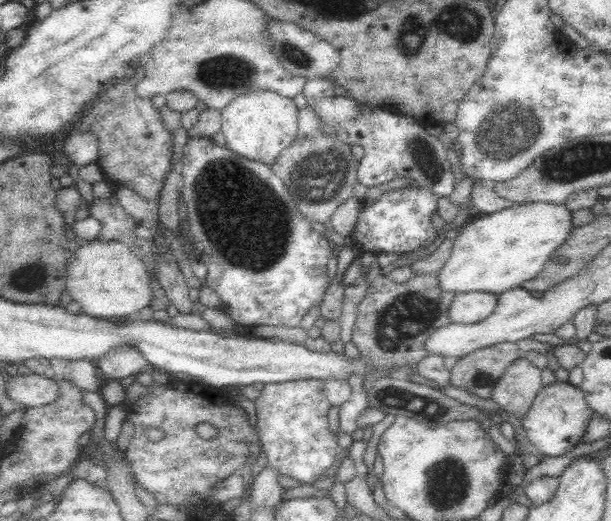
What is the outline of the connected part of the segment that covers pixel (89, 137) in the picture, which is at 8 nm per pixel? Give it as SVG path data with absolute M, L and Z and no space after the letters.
M91 130L71 132L64 143L63 153L68 163L75 163L79 167L97 162L97 136Z

